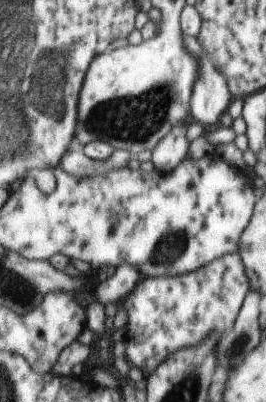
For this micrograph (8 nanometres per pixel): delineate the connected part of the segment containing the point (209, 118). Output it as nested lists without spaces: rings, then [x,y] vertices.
[[[185,35],[185,46],[189,54],[199,58],[199,78],[195,82],[192,96],[191,120],[198,121],[205,130],[218,127],[219,117],[228,109],[233,99],[228,83],[215,70],[207,54],[201,50],[198,37]]]

